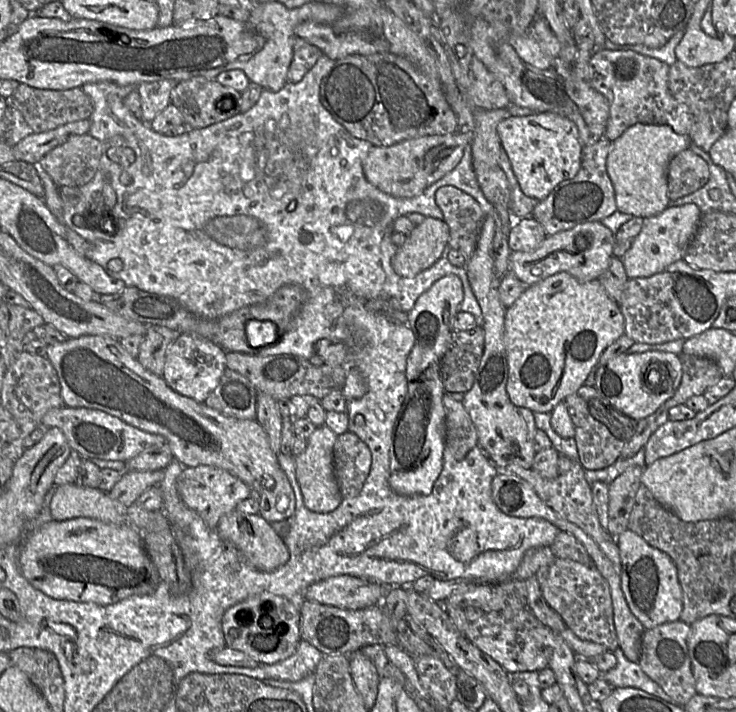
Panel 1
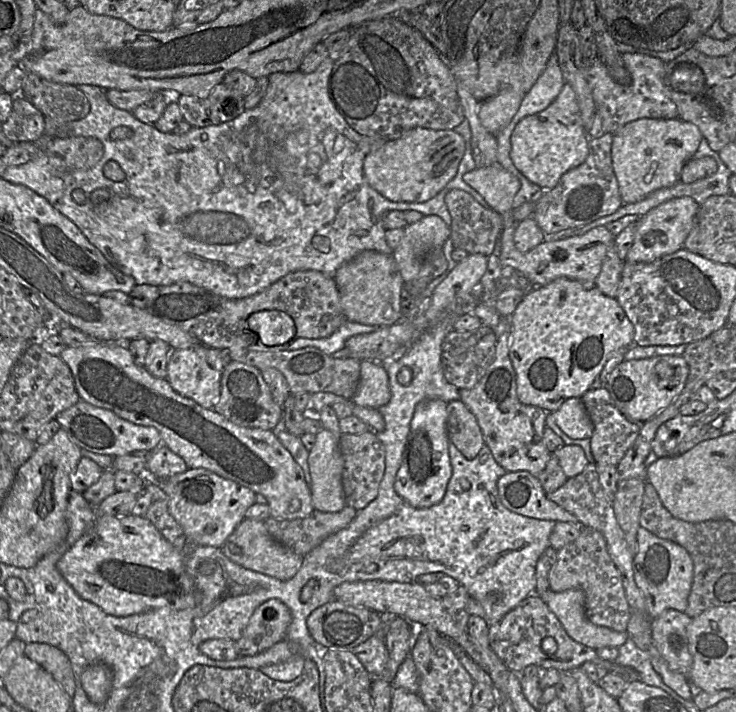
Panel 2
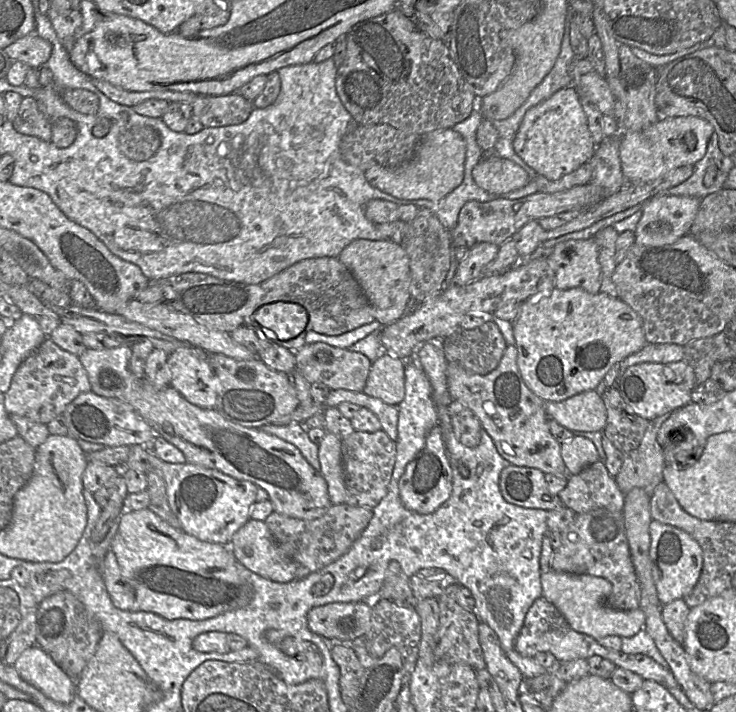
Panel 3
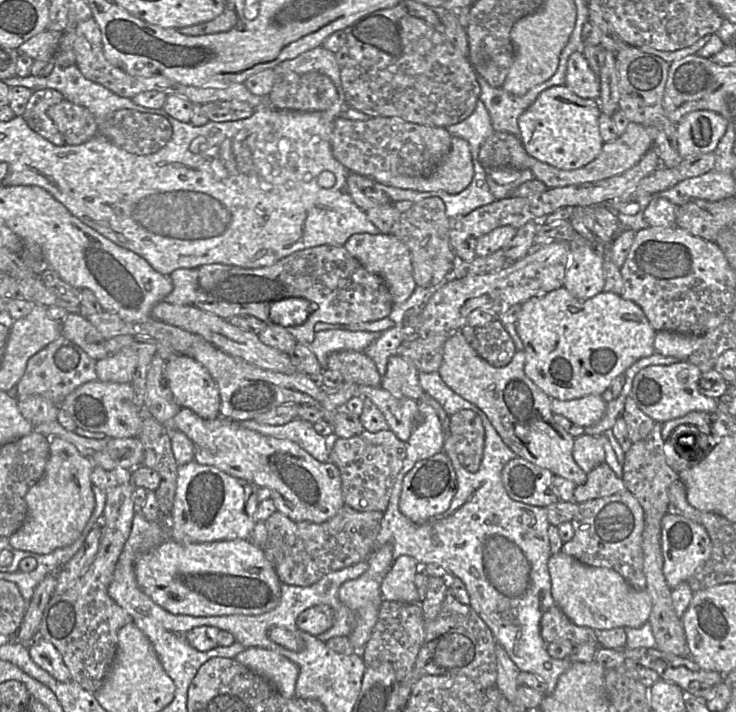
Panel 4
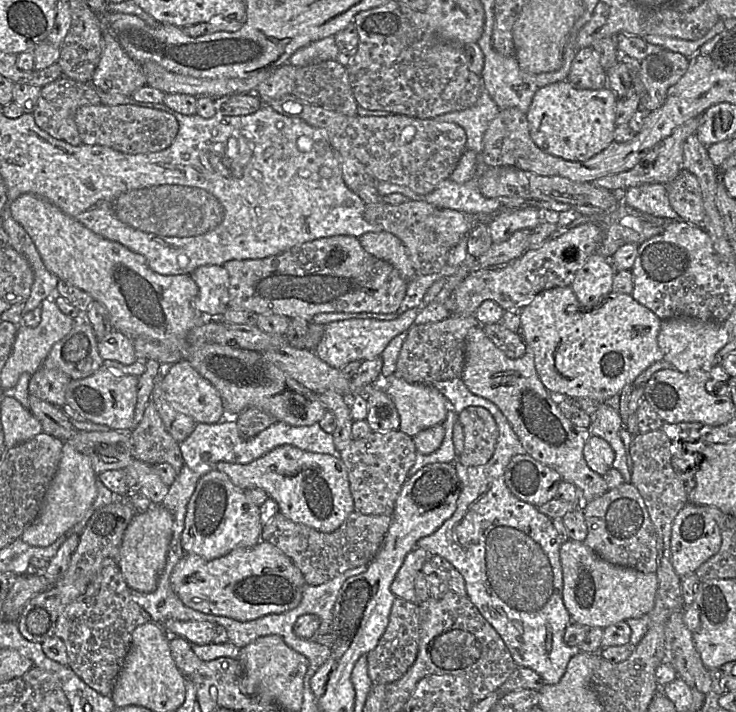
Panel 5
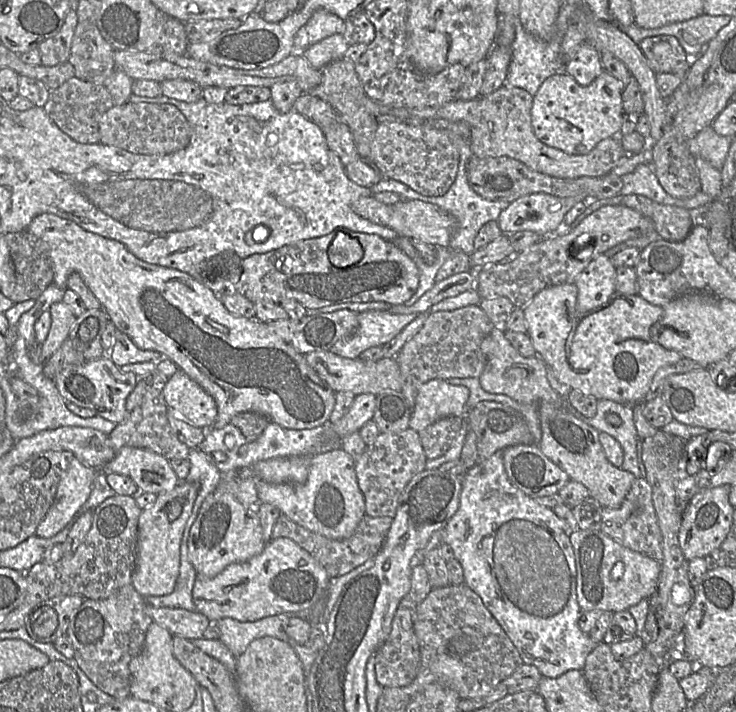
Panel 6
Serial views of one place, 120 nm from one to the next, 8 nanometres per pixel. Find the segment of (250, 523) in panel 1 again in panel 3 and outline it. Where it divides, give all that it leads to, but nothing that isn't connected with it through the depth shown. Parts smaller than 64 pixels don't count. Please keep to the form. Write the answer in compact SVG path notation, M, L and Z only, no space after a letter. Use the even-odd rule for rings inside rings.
M249 519L232 537L229 547L237 561L274 582L296 579L298 565L277 543L264 521Z

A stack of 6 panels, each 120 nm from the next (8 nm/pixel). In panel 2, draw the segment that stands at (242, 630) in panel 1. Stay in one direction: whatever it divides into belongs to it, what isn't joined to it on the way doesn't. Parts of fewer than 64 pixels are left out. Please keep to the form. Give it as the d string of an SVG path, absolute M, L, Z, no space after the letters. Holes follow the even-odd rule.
M272 598L263 602L253 612L242 637L235 642L239 656L256 655L285 640L291 620L291 611L281 600Z

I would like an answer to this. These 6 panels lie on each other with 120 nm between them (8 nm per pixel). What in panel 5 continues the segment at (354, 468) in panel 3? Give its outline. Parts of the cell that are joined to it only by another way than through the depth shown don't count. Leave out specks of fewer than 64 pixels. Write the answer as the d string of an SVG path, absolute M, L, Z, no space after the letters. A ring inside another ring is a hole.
M400 430L374 432L367 437L354 439L338 456L347 468L350 491L354 500L356 512L365 515L392 515L396 499L407 481L408 472L415 463L417 450L413 437Z

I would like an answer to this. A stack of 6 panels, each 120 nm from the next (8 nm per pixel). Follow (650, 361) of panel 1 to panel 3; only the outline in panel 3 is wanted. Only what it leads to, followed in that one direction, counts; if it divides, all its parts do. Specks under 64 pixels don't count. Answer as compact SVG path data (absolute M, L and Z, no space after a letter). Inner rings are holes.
M684 360L669 363L639 363L628 367L618 376L615 386L633 412L652 420L692 403L691 395L696 386L693 368Z

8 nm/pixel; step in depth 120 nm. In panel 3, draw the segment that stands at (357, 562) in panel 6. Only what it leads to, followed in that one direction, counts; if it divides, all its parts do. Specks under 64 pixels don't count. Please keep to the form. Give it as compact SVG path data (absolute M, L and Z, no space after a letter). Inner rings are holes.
M348 504L332 505L317 519L301 520L273 512L264 520L284 552L298 565L296 579L321 570L344 555L372 519L372 509Z

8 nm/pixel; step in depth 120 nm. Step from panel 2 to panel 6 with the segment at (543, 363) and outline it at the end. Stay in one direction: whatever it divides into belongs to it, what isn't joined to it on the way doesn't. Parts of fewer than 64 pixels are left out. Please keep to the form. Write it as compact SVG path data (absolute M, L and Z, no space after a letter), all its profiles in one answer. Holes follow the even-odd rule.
M565 283L539 291L523 308L527 334L538 355L556 379L571 389L580 390L598 400L607 399L627 406L643 402L653 376L661 367L674 364L683 357L667 350L652 339L652 327L660 321L663 308L647 302L640 295L615 294L607 303L586 313L577 310L577 286Z

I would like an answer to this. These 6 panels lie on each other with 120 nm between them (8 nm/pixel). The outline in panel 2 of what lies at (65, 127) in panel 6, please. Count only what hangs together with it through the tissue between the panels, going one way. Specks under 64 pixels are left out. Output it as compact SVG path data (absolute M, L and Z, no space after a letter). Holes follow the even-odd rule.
M14 96L11 113L1 130L13 143L38 142L45 137L45 117L22 96Z

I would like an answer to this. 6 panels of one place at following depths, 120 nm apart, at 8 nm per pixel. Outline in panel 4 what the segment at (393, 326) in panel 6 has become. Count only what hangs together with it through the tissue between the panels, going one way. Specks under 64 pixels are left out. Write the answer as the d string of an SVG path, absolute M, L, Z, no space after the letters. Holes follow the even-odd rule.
M342 329L323 330L315 334L314 340L309 347L317 357L323 369L322 371L324 371L330 354L344 350L363 352L379 334Z

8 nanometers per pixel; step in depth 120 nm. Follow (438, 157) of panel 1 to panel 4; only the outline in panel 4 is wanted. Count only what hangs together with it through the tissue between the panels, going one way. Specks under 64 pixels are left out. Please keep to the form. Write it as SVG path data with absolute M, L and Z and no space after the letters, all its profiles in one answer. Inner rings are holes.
M453 136L450 151L427 177L394 176L387 172L374 175L377 183L387 186L431 192L442 190L449 194L463 191L472 181L474 167L467 140Z

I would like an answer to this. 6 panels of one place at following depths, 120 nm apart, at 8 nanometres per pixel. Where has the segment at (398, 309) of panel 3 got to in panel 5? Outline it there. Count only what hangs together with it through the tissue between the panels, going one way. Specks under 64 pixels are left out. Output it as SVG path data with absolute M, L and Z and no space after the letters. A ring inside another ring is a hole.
M383 230L358 239L366 252L393 265L407 283L417 274L404 244L395 235Z

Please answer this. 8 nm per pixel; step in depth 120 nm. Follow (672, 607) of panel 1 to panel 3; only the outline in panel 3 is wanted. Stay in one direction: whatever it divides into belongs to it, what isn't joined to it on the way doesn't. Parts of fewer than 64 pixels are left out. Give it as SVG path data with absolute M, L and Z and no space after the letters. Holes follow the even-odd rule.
M652 520L649 531L652 574L661 604L684 599L693 590L702 572L703 552L700 545L687 532L655 520Z

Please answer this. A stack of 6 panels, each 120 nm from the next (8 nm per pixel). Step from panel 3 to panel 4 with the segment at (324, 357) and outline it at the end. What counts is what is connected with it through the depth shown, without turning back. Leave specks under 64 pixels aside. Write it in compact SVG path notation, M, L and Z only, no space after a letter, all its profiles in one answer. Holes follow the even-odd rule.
M334 352L327 359L326 369L340 373L344 382L370 387L380 386L381 375L374 361L363 352Z

